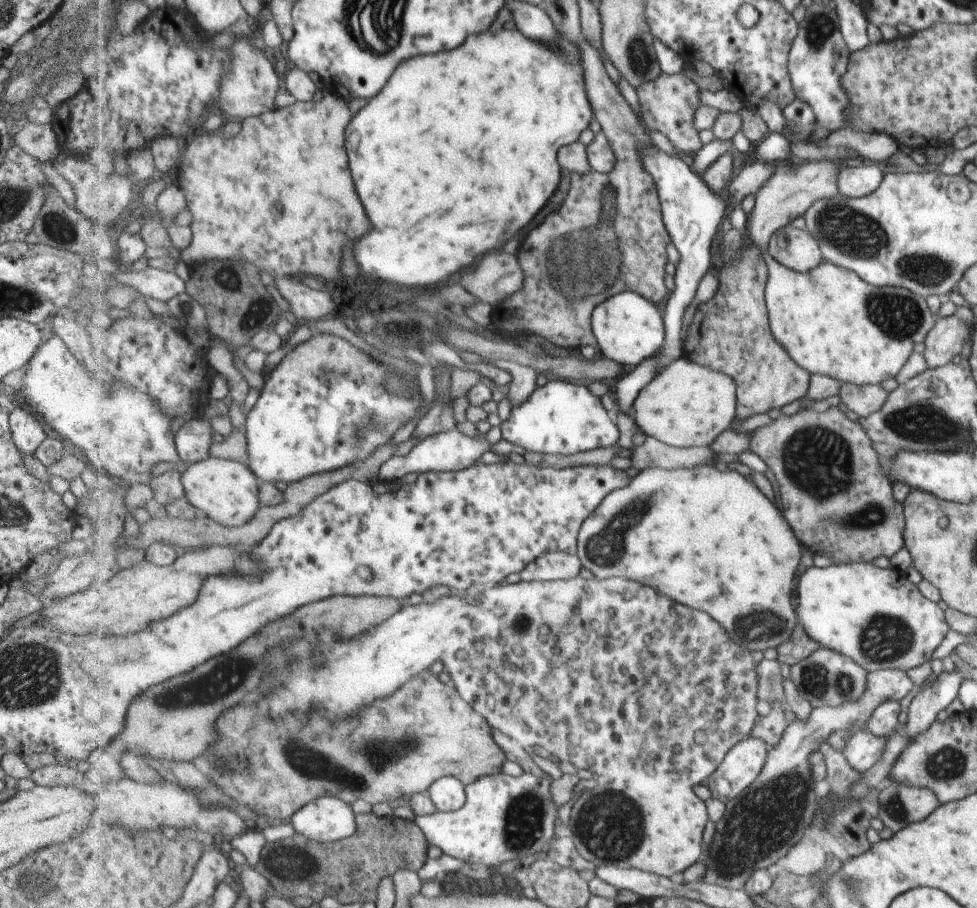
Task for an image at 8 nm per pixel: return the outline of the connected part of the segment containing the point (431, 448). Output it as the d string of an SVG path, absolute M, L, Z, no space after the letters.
M450 426L450 431L434 434L417 443L403 458L393 457L389 459L381 467L380 480L401 480L403 476L407 476L407 472L420 474L429 471L438 473L462 471L471 465L475 465L475 461L479 460L489 450L489 446L489 442L483 434L469 438Z

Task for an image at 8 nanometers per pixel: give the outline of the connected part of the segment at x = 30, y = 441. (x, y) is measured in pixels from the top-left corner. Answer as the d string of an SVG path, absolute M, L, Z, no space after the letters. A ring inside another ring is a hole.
M19 406L10 410L8 425L12 441L21 456L33 455L39 443L46 437L46 424L29 407Z

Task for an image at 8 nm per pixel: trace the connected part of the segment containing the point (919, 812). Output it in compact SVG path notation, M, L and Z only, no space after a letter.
M886 780L878 790L877 817L893 833L925 819L939 806L938 797L928 788L915 788Z

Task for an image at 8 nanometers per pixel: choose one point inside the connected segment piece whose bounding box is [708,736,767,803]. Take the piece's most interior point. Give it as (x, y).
(738, 771)

